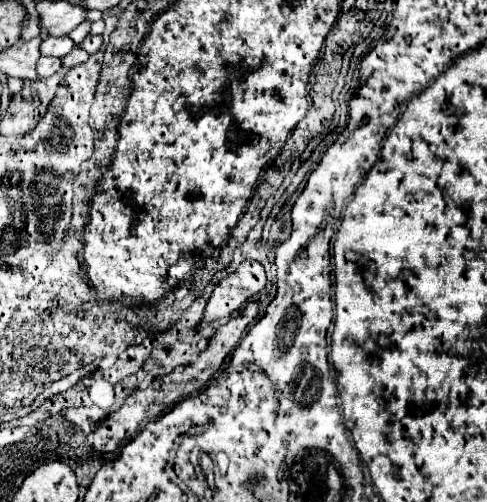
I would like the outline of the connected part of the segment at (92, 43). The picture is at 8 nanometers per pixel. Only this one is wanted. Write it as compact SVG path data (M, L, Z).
M86 36L86 38L78 44L78 48L86 50L88 54L94 54L94 52L100 48L100 44L102 44L102 38L100 38L100 36Z

